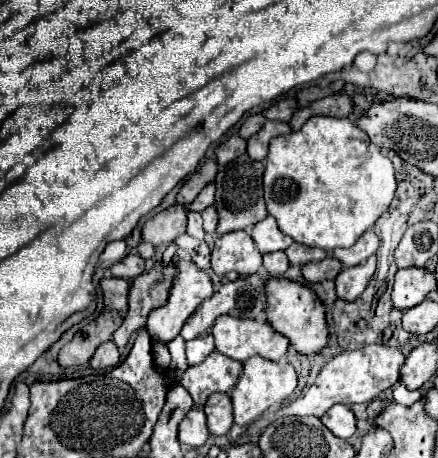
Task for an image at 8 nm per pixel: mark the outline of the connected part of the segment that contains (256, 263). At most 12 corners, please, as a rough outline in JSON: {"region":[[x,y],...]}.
{"region":[[244,232],[224,234],[212,250],[216,274],[256,274],[262,254]]}

